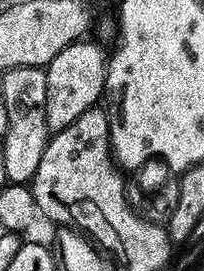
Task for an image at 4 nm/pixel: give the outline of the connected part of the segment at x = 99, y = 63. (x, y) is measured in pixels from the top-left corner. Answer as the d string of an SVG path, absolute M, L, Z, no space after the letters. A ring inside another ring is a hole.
M91 39L82 41L74 41L69 47L65 47L65 51L61 51L61 55L57 55L57 59L53 59L47 64L47 94L45 95L45 115L47 116L47 127L51 133L61 131L65 127L69 127L69 123L73 123L73 119L77 119L77 115L85 115L85 111L96 108L100 104L99 96L104 96L105 86L107 83L107 62L108 54L103 54L103 49L99 45L94 45Z

